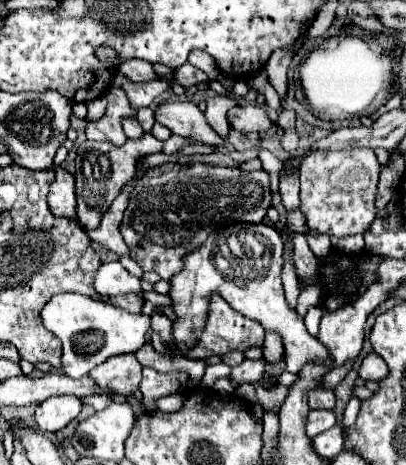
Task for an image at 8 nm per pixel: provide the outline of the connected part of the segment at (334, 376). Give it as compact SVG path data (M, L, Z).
M348 360L344 366L338 366L338 368L334 368L334 370L330 370L324 378L322 378L322 382L324 382L324 388L328 388L328 390L332 390L346 374L348 374L348 370L352 368L352 364L354 364L354 360Z

